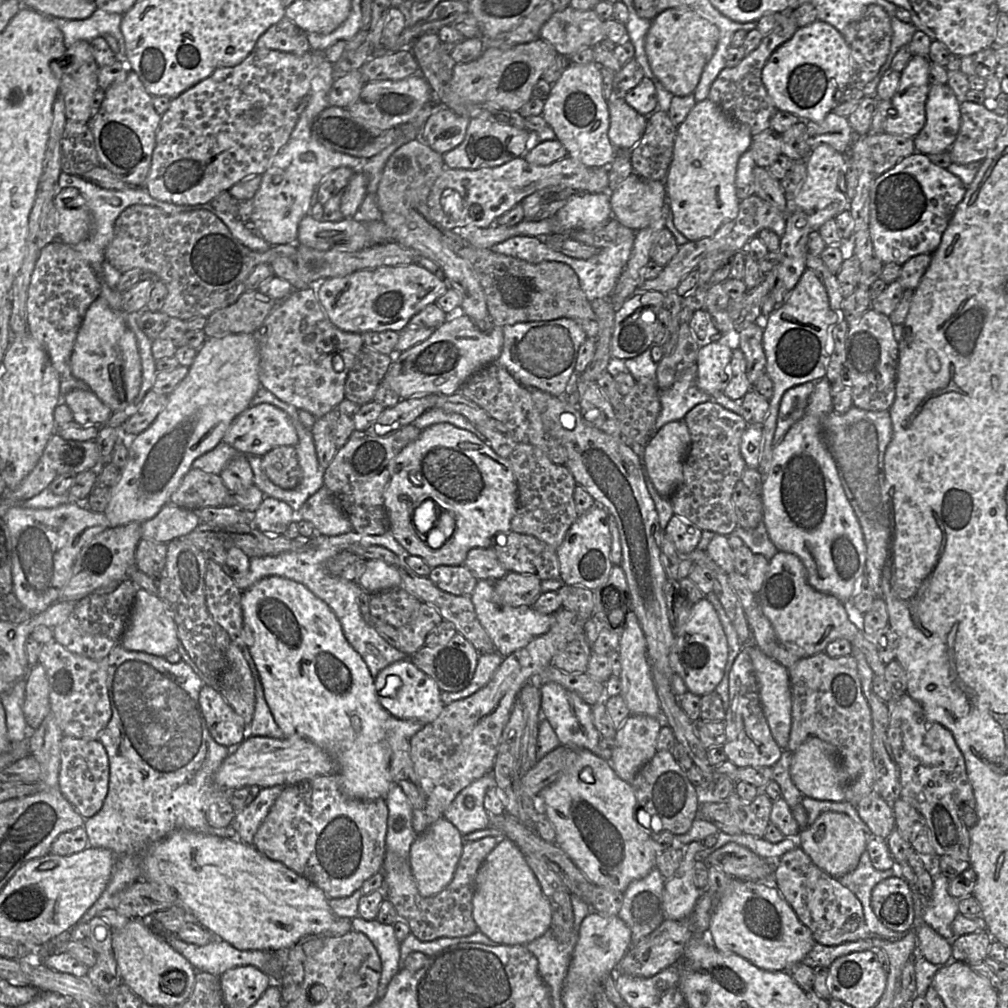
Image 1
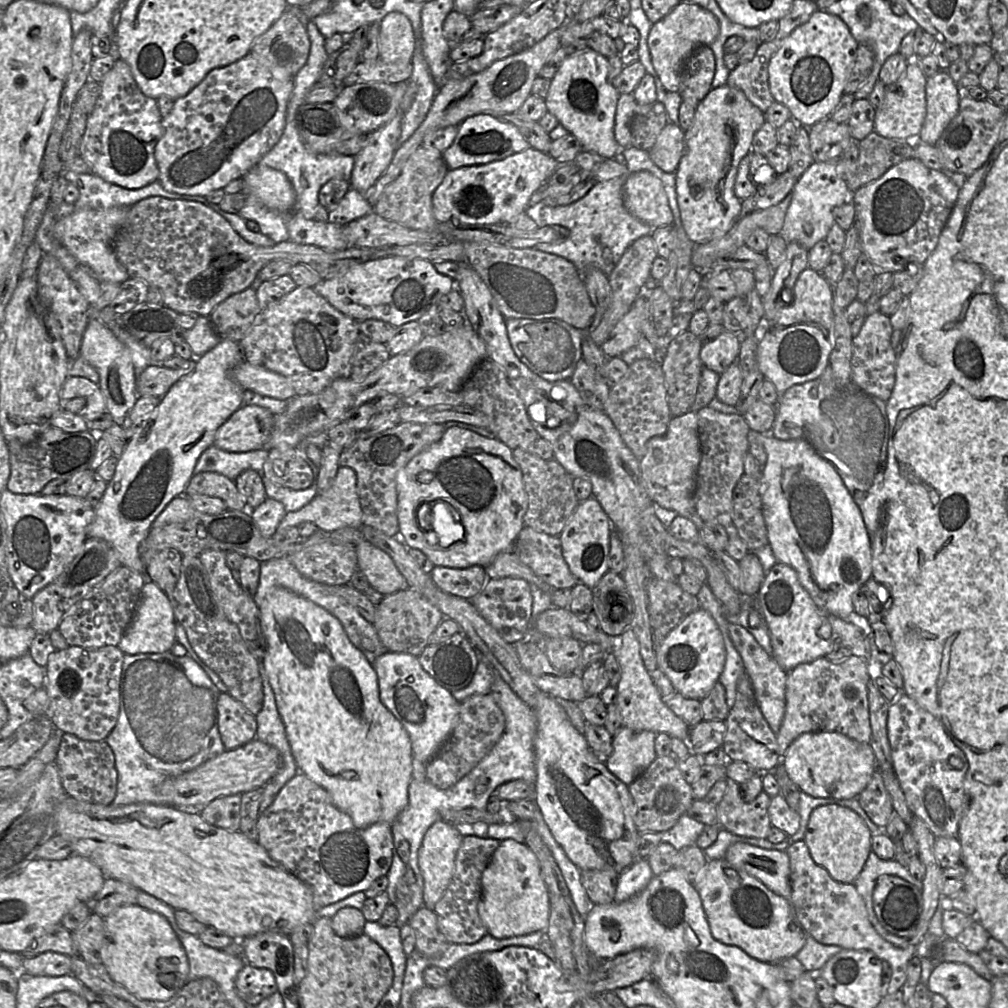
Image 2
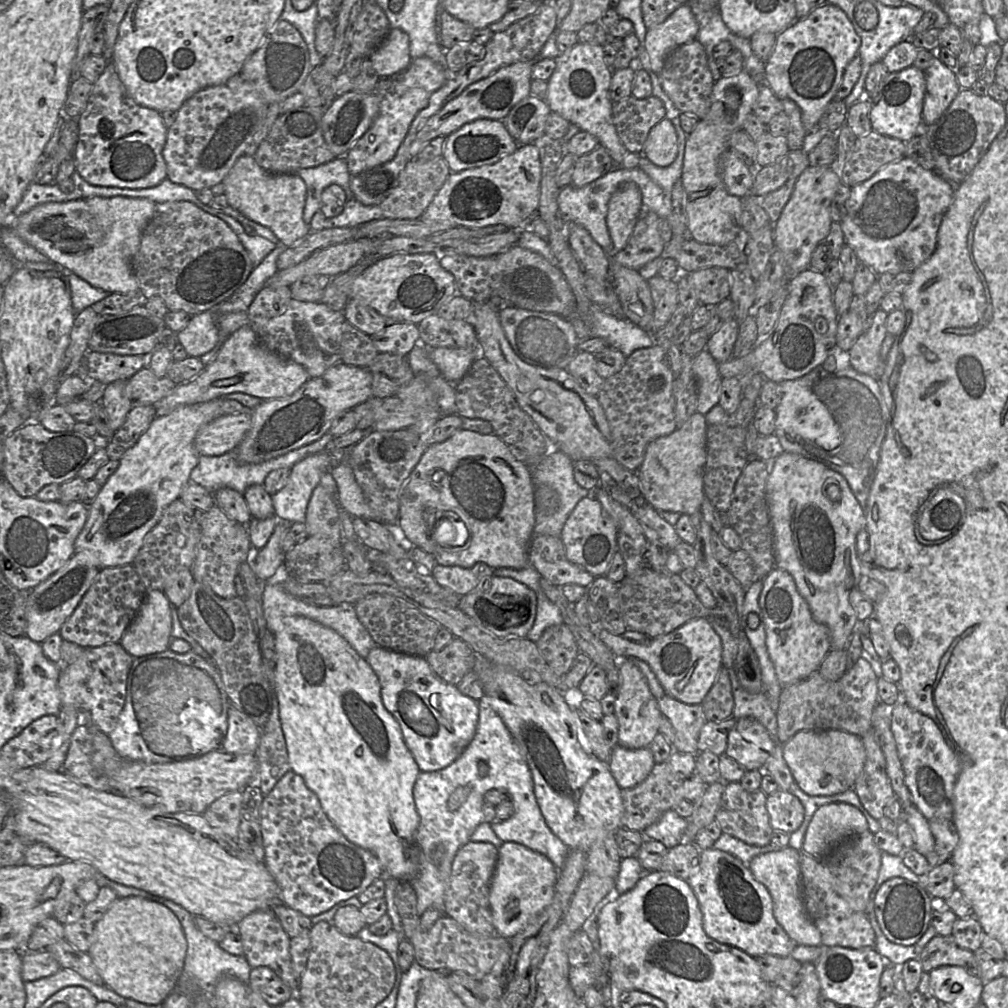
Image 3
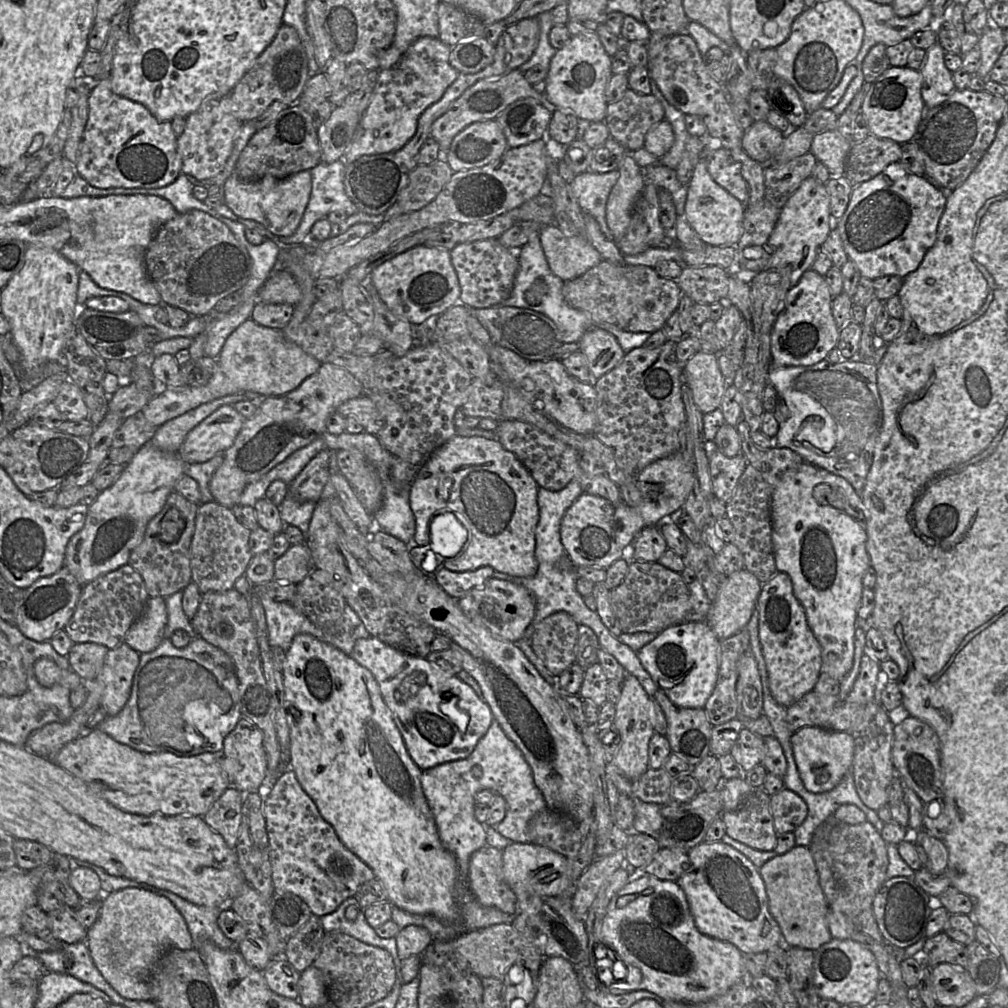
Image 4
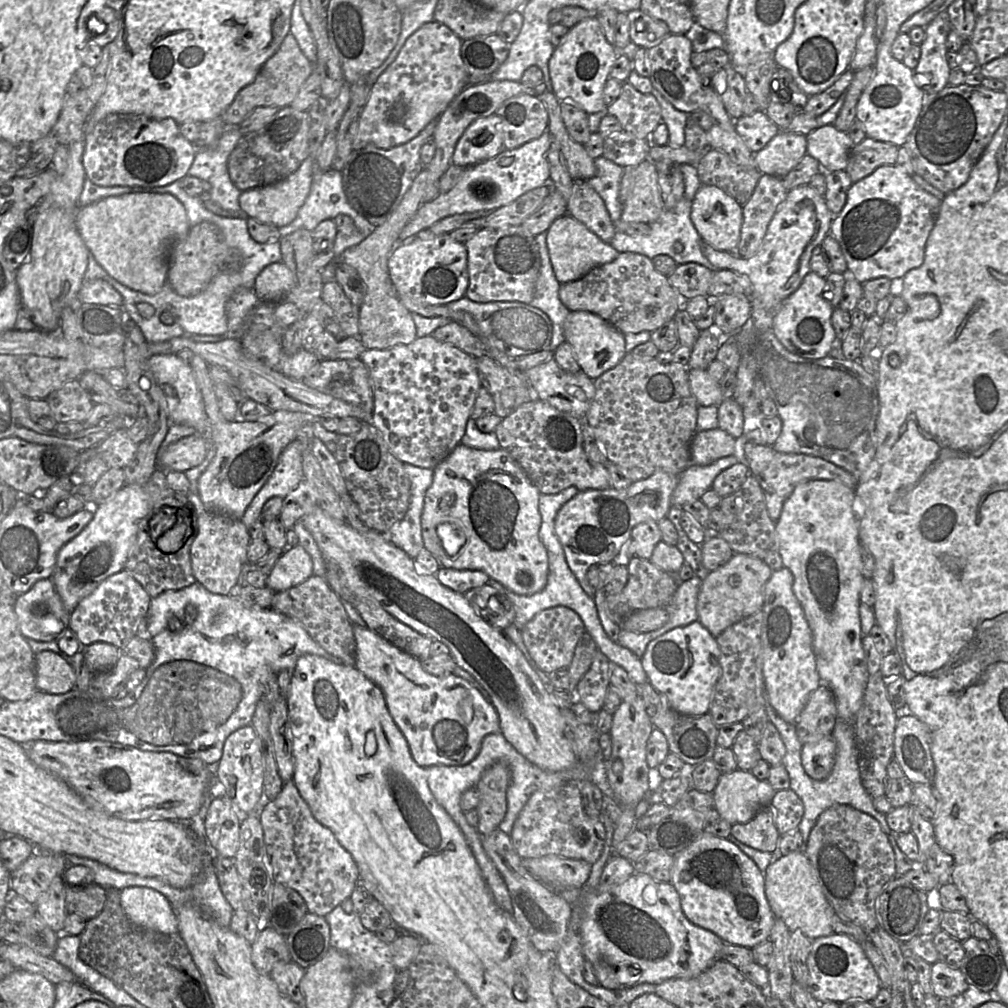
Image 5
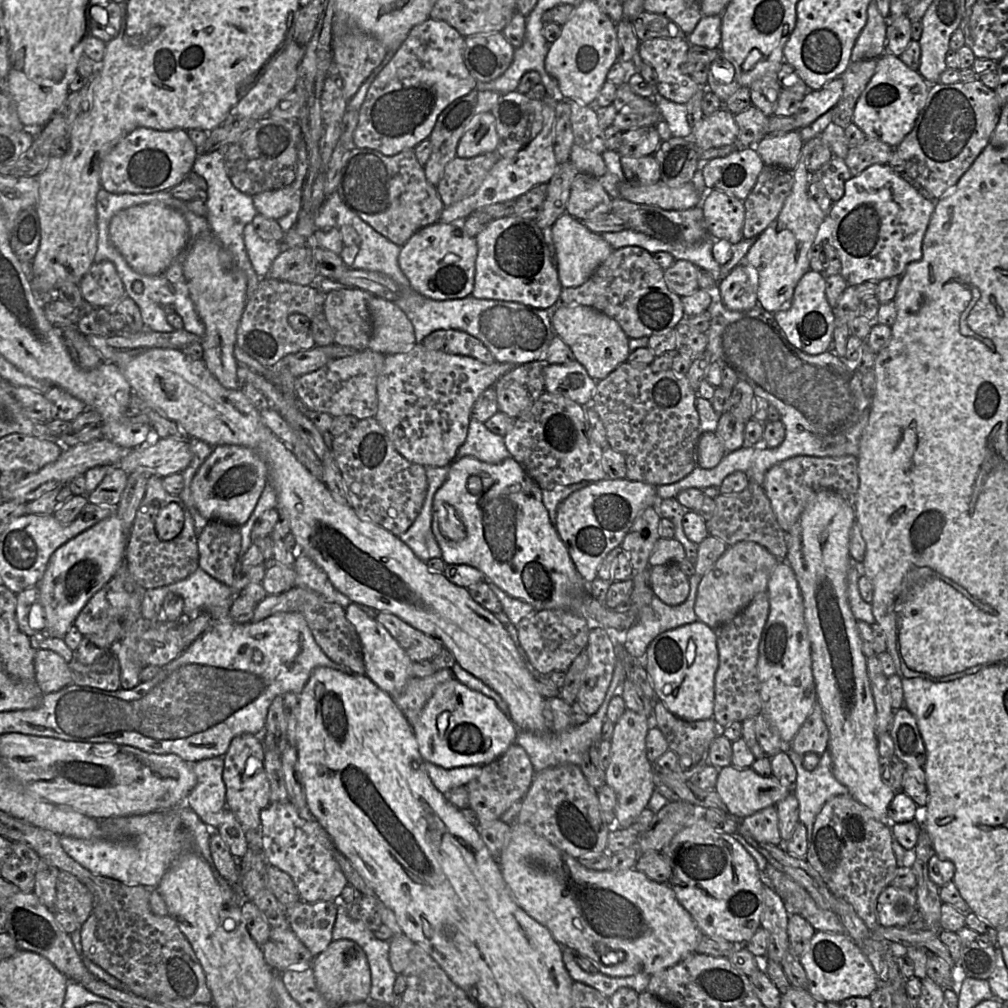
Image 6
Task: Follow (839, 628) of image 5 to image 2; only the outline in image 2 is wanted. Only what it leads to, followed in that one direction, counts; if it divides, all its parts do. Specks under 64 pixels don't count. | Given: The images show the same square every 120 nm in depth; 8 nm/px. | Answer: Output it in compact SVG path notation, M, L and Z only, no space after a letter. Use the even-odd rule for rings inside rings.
M772 436L764 440L763 446L767 453L767 461L762 467L761 476L762 511L769 545L773 554L777 562L787 564L796 571L800 584L819 608L846 620L850 613L854 611L852 604L853 594L872 577L872 546L861 511L834 466L822 458L805 439L780 440Z

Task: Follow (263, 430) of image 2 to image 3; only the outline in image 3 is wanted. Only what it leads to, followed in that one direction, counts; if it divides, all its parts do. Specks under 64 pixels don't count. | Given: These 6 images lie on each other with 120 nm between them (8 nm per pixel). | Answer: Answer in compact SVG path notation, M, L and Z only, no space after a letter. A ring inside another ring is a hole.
M251 410L220 416L197 432L194 446L200 456L220 456L234 451L251 426Z

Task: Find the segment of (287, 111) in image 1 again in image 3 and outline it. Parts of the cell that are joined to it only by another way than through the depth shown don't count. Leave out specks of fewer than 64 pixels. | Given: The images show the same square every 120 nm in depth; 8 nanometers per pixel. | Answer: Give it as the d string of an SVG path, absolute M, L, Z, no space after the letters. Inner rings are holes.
M240 74L234 75L224 84L207 87L195 93L182 104L175 122L168 128L163 148L167 179L194 191L221 183L238 158L245 154L245 150L250 145L259 145L267 135L270 129L267 127L268 110L269 103L266 99Z

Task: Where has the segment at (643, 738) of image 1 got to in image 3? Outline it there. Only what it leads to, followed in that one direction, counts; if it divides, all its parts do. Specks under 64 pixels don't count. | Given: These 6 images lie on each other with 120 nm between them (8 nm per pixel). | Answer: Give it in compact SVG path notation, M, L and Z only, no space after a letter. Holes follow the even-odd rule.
M617 745L611 752L608 767L620 789L633 788L652 771L655 760L649 747L629 749Z

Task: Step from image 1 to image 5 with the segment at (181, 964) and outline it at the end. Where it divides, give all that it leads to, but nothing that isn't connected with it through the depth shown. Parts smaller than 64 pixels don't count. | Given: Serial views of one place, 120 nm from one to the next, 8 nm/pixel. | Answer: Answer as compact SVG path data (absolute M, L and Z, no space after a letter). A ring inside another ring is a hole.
M127 887L121 890L120 901L134 924L164 934L178 932L176 911L163 894L147 887Z

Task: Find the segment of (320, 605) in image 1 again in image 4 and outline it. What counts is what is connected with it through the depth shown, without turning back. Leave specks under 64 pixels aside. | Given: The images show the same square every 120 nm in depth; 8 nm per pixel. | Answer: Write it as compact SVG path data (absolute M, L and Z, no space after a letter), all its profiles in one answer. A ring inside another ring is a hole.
M298 634L294 637L290 648L286 651L282 674L287 722L290 729L289 769L295 772L299 784L314 801L322 818L333 827L337 837L344 846L371 868L375 878L385 888L388 901L392 906L412 914L430 914L447 922L455 920L458 916L458 895L461 893L457 861L453 854L443 847L440 841L434 816L422 790L422 770L410 757L403 737L382 697L379 685L373 674L350 655L328 643L318 640L310 634Z

